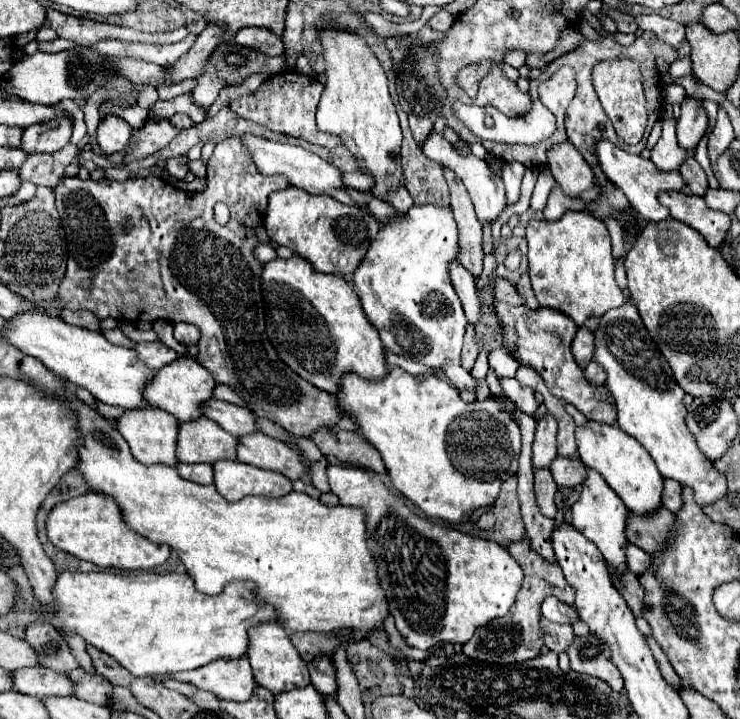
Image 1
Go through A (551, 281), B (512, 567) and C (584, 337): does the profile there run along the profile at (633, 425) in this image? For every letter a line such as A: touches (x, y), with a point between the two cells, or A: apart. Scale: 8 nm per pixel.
A: touches (612, 308)
B: apart
C: touches (593, 345)

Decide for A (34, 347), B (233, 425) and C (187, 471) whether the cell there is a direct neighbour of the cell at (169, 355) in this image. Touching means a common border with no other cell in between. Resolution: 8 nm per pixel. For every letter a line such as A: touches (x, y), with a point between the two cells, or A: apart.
A: touches (142, 360)
B: apart
C: apart

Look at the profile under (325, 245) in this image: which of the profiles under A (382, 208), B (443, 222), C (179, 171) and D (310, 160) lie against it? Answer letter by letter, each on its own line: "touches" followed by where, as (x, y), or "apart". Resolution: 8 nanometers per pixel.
A: touches (374, 217)
B: touches (368, 249)
C: apart
D: touches (327, 194)

